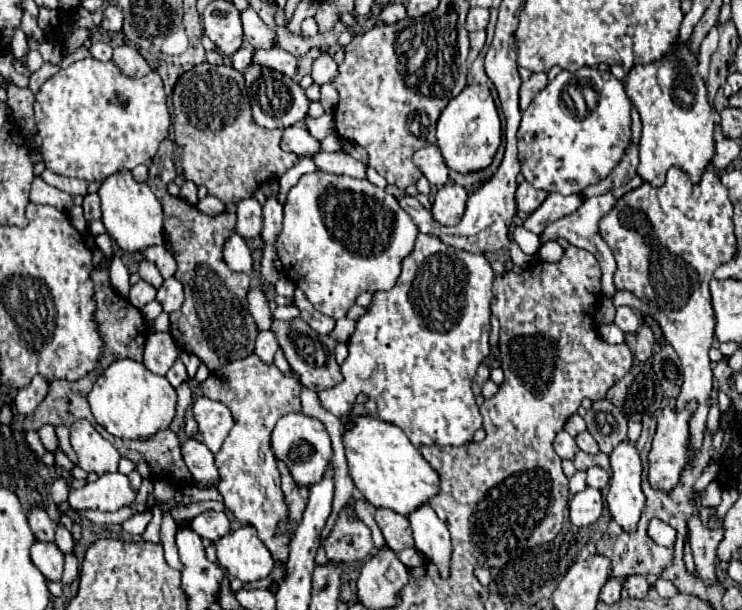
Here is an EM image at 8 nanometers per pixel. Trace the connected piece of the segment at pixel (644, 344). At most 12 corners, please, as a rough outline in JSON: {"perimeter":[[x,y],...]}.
{"perimeter":[[646,324],[640,326],[632,346],[640,362],[652,356],[654,338]]}

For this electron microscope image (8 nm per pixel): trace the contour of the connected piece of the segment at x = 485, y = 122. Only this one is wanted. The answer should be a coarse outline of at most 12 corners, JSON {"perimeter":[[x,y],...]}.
{"perimeter":[[468,86],[438,120],[448,168],[488,168],[502,140],[490,90]]}

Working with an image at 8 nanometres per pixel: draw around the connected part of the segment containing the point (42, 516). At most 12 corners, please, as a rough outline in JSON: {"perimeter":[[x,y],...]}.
{"perimeter":[[32,508],[28,522],[36,540],[54,542],[56,526],[44,510]]}

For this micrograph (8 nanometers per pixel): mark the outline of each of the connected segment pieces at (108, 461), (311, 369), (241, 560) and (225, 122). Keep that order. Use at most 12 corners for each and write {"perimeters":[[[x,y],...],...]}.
{"perimeters":[[[88,420],[70,426],[78,466],[100,476],[118,470],[118,450]],[[272,318],[276,342],[302,386],[336,386],[336,340],[302,318]],[[242,526],[216,542],[218,564],[242,582],[274,570],[274,560]],[[208,62],[172,92],[184,178],[224,204],[298,164]]]}

